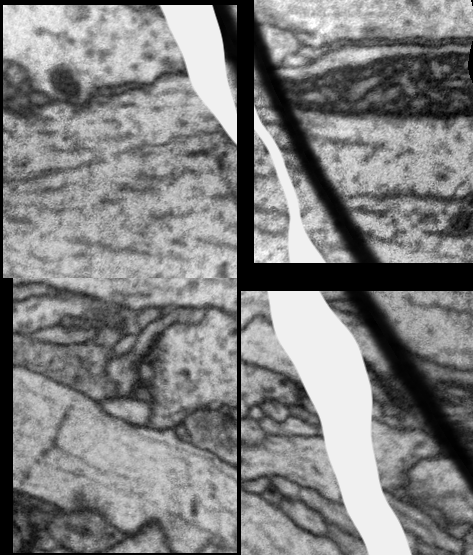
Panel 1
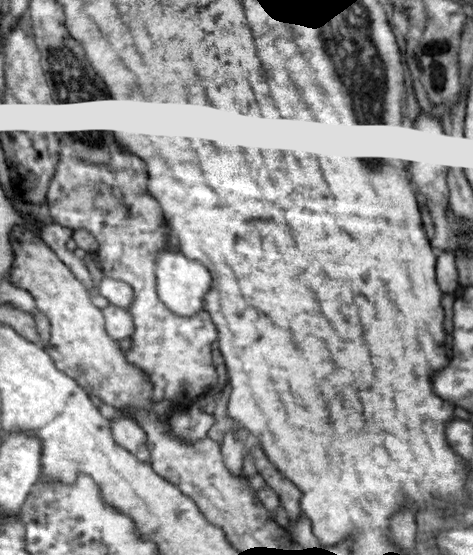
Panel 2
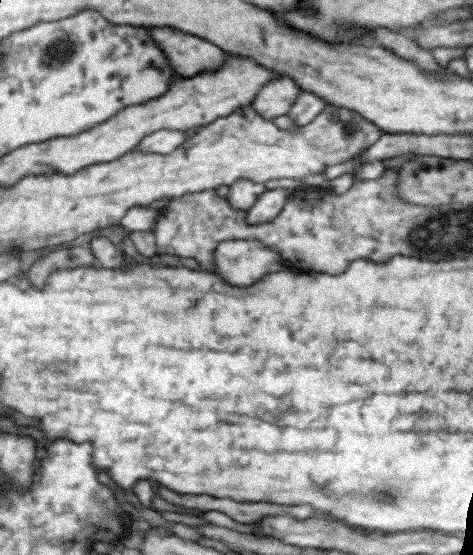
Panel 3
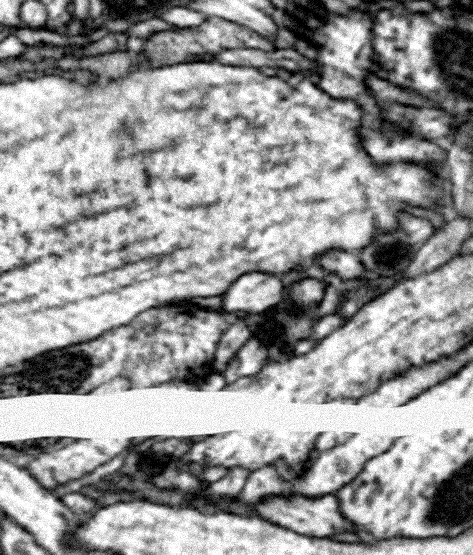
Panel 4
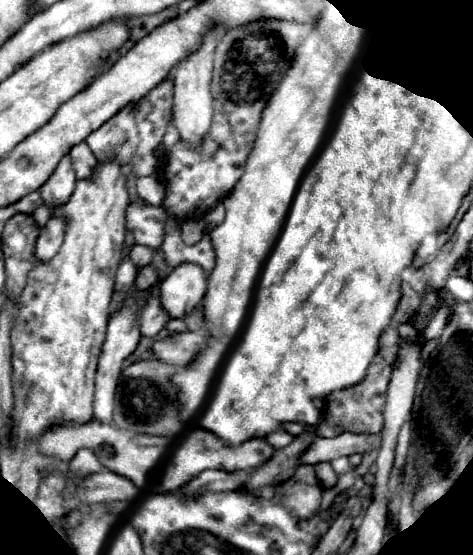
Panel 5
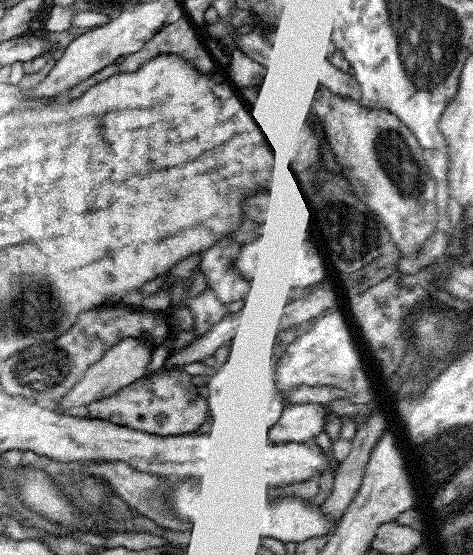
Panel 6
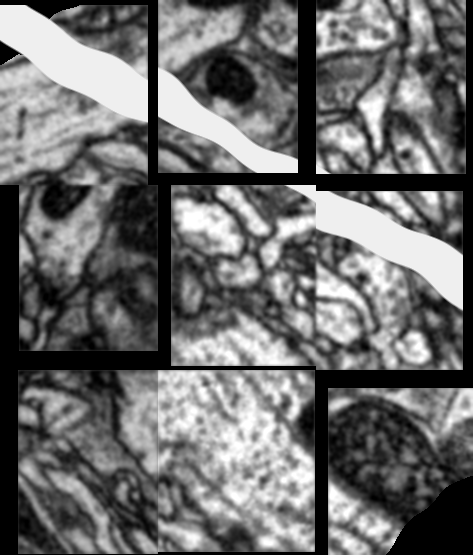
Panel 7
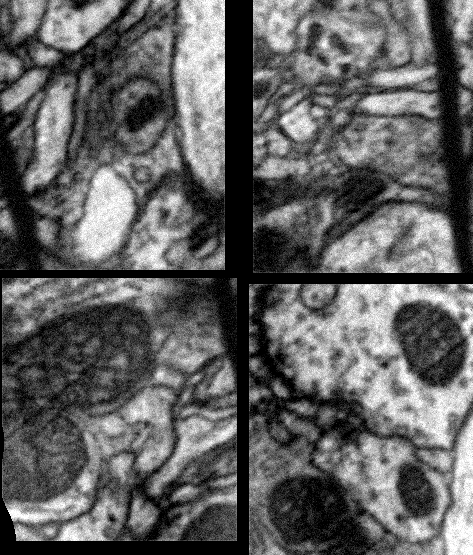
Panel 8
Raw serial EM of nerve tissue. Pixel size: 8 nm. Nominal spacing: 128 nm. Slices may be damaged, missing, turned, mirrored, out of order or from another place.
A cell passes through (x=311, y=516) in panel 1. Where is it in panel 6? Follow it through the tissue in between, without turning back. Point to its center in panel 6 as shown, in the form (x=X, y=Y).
(x=301, y=423)

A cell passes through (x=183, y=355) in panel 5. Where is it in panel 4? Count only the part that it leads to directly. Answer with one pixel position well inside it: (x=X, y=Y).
(x=349, y=266)

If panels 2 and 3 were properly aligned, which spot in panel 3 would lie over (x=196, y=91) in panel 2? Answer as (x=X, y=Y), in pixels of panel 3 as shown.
(x=405, y=338)

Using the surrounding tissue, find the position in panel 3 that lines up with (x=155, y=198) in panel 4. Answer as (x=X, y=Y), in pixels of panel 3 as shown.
(x=292, y=391)

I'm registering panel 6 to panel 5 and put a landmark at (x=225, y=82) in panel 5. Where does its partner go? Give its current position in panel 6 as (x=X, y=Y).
(x=60, y=377)

